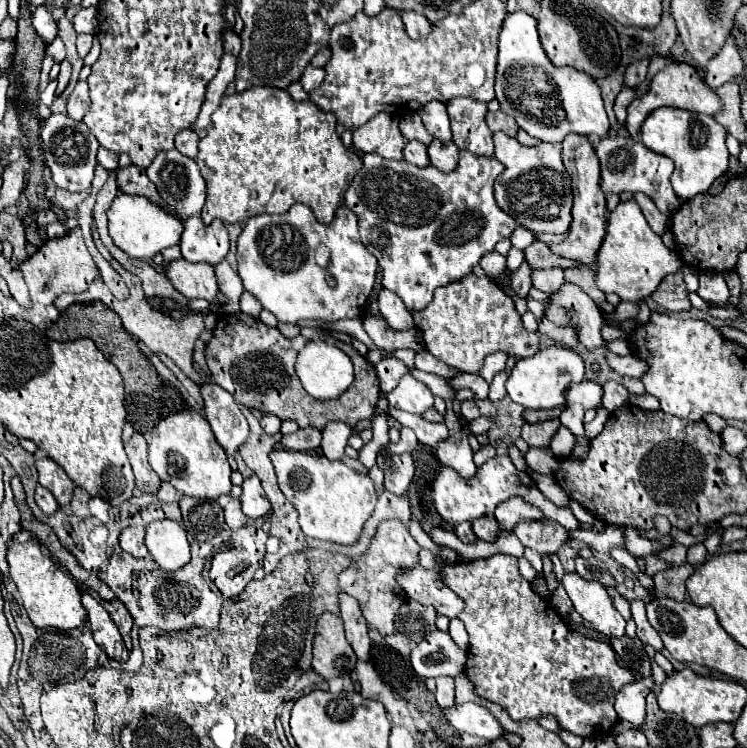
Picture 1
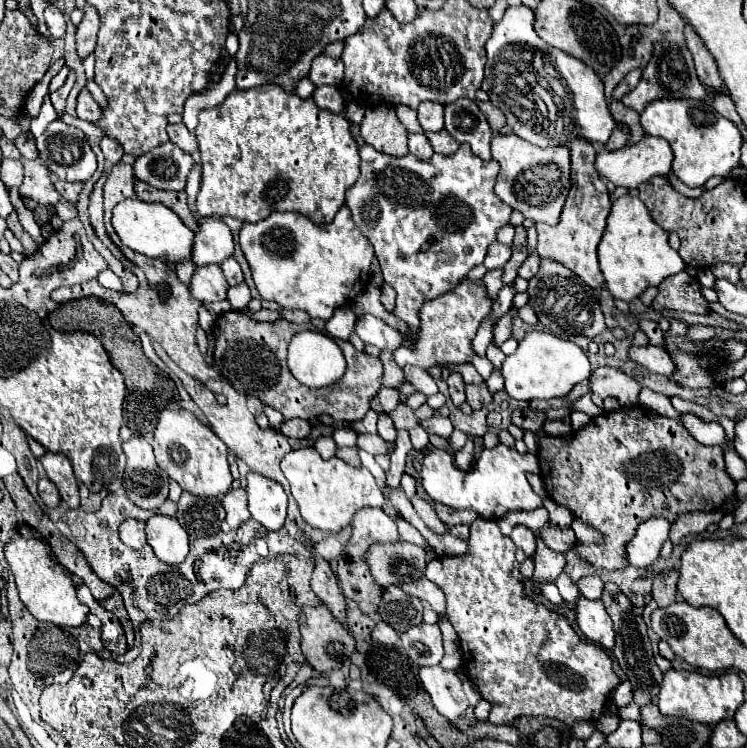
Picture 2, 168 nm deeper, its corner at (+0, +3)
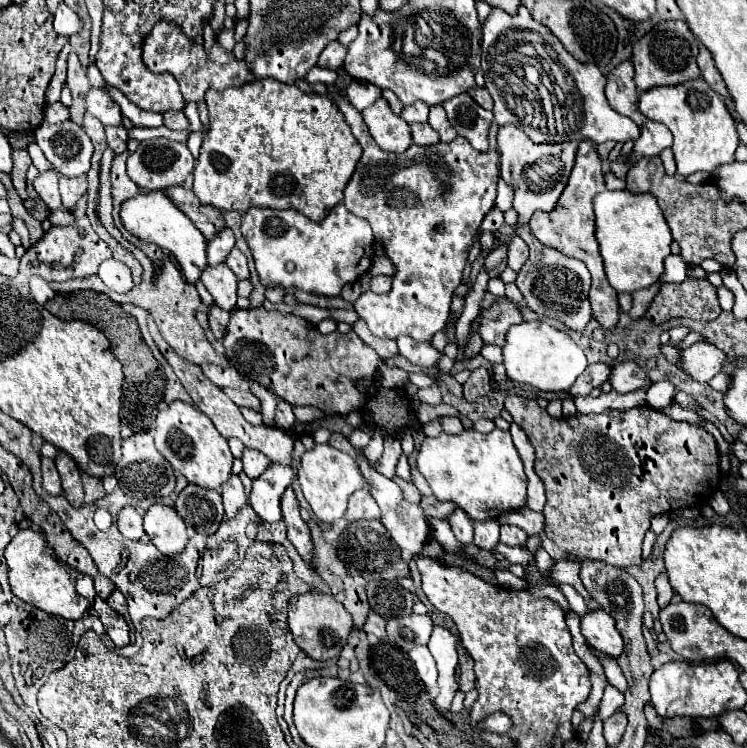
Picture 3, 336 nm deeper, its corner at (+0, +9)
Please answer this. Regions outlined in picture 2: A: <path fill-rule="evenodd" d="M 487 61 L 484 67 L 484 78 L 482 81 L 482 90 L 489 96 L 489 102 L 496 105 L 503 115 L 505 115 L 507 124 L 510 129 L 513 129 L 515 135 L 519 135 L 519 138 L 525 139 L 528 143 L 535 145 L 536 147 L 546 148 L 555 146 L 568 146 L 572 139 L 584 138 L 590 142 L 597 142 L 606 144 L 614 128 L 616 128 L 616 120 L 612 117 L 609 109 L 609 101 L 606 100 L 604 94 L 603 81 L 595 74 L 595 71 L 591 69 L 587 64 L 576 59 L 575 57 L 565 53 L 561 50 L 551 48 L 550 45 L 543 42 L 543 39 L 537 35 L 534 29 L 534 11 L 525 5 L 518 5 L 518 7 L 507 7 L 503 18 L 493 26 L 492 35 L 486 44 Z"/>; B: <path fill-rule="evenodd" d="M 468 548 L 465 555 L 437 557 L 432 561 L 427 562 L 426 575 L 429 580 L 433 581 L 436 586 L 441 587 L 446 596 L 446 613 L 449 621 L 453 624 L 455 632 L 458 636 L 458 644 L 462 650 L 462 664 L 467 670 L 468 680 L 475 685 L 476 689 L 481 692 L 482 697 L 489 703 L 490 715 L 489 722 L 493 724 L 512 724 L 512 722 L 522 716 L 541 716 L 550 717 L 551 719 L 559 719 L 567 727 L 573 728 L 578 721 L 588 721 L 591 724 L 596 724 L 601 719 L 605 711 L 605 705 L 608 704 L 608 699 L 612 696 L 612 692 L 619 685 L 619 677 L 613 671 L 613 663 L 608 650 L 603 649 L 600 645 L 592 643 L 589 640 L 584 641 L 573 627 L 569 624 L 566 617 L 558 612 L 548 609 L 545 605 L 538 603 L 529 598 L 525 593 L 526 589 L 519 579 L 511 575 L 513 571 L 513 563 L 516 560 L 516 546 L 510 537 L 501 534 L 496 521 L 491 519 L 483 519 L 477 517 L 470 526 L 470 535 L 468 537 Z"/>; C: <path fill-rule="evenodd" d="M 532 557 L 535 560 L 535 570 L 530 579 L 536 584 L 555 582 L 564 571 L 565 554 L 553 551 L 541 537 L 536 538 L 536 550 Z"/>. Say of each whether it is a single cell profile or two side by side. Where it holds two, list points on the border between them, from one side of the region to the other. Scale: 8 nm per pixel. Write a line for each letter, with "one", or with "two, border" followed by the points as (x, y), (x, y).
A: one
B: one
C: one

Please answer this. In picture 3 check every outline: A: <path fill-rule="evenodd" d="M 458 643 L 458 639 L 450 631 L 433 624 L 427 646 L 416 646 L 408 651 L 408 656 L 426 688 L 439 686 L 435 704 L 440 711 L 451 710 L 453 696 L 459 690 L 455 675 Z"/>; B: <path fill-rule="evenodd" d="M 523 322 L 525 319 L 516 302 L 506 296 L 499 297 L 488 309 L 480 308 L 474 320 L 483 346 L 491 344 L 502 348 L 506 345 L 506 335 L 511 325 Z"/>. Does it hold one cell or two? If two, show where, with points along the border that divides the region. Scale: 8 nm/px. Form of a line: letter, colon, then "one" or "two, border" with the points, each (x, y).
A: two, border (427, 646), (437, 669), (437, 684)
B: one

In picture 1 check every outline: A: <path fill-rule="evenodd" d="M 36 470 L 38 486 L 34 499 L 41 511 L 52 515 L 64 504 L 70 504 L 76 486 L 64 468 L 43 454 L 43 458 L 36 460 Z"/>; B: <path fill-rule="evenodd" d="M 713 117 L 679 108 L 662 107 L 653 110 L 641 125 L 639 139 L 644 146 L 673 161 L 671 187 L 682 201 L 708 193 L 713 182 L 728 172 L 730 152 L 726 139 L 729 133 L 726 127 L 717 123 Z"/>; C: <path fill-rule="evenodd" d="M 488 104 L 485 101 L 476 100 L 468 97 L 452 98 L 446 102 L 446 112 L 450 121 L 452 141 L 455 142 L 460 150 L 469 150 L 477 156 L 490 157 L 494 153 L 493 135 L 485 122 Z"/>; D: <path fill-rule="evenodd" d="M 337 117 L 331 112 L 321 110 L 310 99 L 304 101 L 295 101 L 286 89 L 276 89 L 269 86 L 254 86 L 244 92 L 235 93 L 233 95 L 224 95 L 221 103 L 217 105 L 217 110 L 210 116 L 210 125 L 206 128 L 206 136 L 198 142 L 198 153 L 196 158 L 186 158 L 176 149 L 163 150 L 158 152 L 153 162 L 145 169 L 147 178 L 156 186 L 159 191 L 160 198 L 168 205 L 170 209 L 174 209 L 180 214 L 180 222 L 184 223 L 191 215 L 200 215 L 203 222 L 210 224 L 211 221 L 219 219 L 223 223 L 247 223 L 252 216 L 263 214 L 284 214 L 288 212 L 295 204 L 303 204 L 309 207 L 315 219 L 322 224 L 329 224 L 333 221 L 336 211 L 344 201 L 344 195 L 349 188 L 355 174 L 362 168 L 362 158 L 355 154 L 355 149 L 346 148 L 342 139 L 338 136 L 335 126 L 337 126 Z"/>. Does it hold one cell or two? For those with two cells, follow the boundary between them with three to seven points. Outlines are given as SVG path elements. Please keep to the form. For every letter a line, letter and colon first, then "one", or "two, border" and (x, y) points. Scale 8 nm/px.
A: two, border (38, 485), (42, 485), (52, 494), (59, 507)
B: one
C: one
D: two, border (194, 159), (205, 182), (206, 194), (204, 204), (199, 212), (200, 214)

